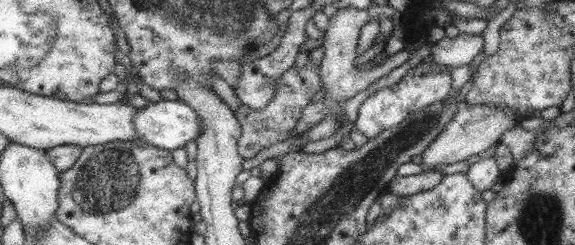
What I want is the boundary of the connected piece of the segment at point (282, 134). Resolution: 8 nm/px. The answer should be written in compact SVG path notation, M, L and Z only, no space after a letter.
M309 60L304 67L291 66L276 83L273 99L260 110L251 109L241 103L234 111L239 118L241 135L237 140L237 149L243 154L244 159L253 159L258 153L268 147L287 141L293 135L295 125L299 123L303 109L311 103L313 95L322 88L323 78L319 77L320 66L311 63Z

